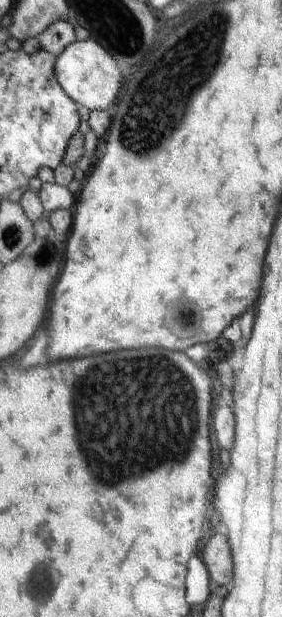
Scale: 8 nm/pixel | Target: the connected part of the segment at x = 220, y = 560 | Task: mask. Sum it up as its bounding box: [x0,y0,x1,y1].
[203,535,233,587]

